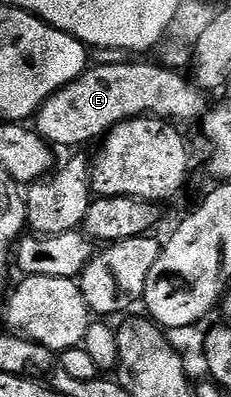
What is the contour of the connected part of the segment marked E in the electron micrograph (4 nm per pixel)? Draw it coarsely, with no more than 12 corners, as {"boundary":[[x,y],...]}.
{"boundary":[[154,61],[92,65],[33,119],[52,147],[130,118],[183,123],[209,103]]}

